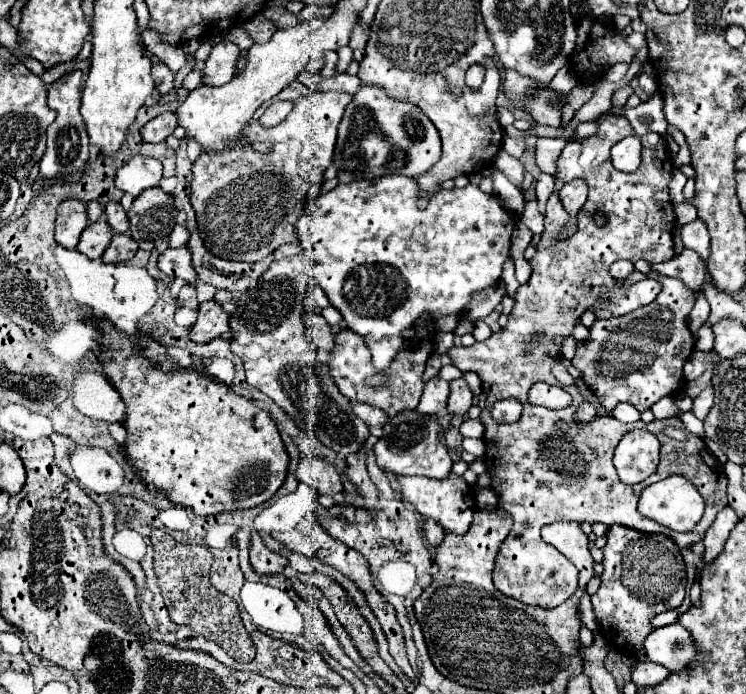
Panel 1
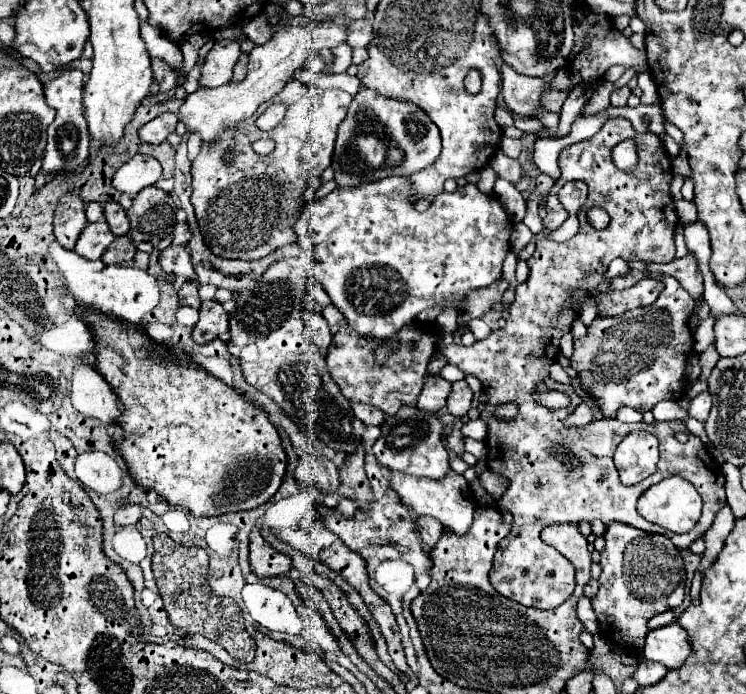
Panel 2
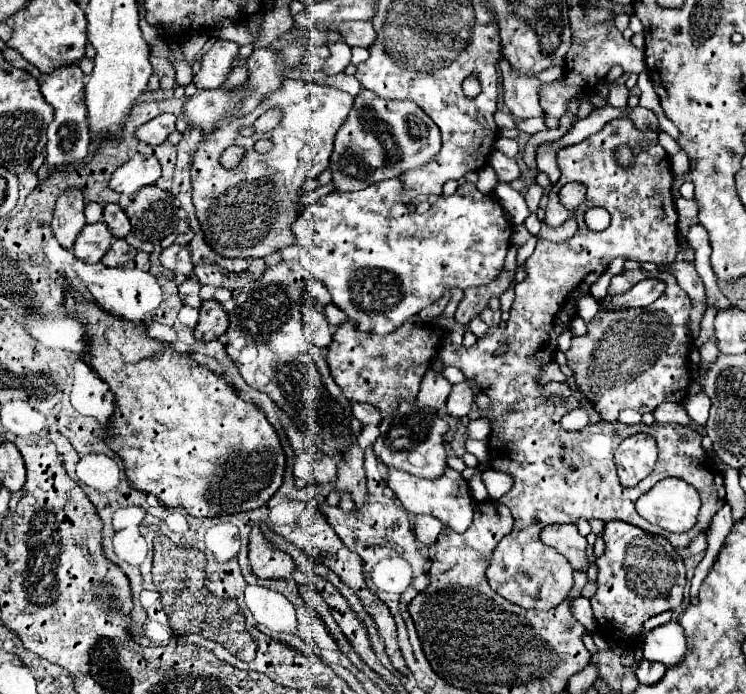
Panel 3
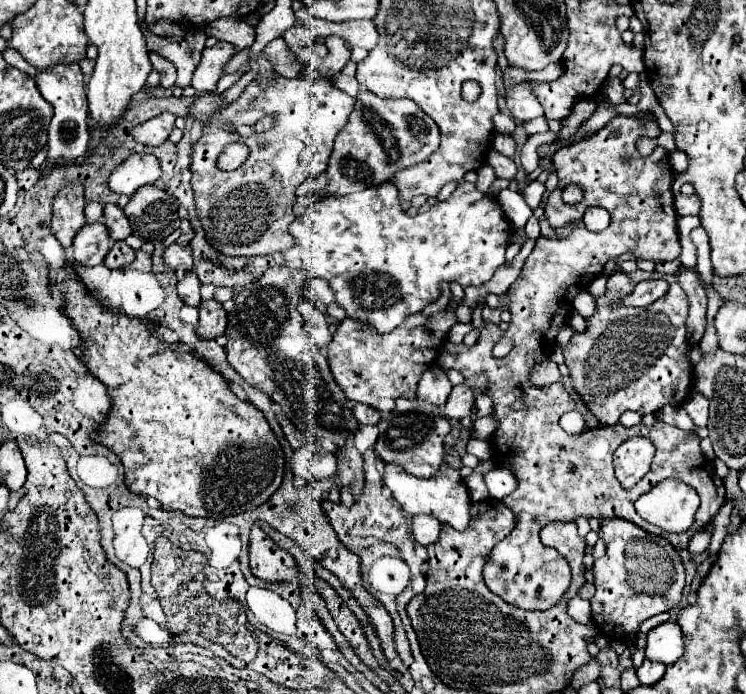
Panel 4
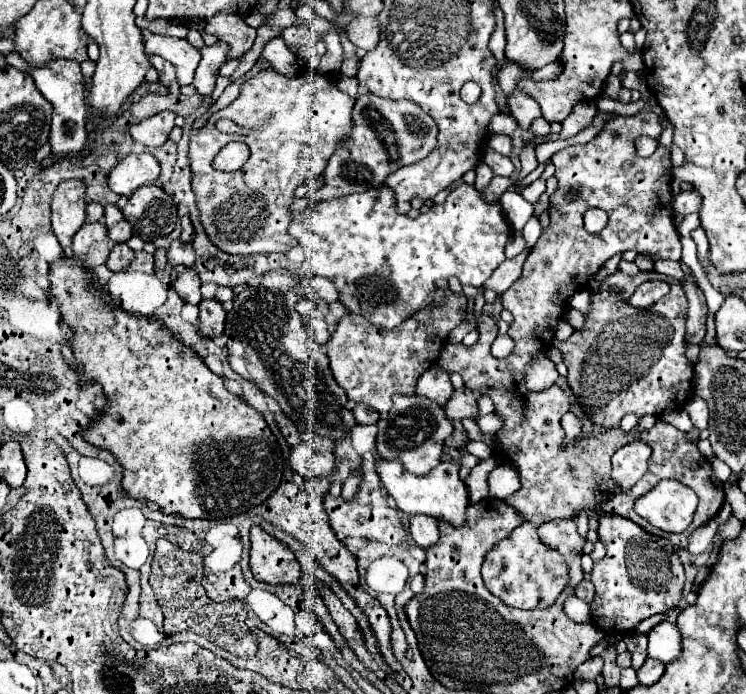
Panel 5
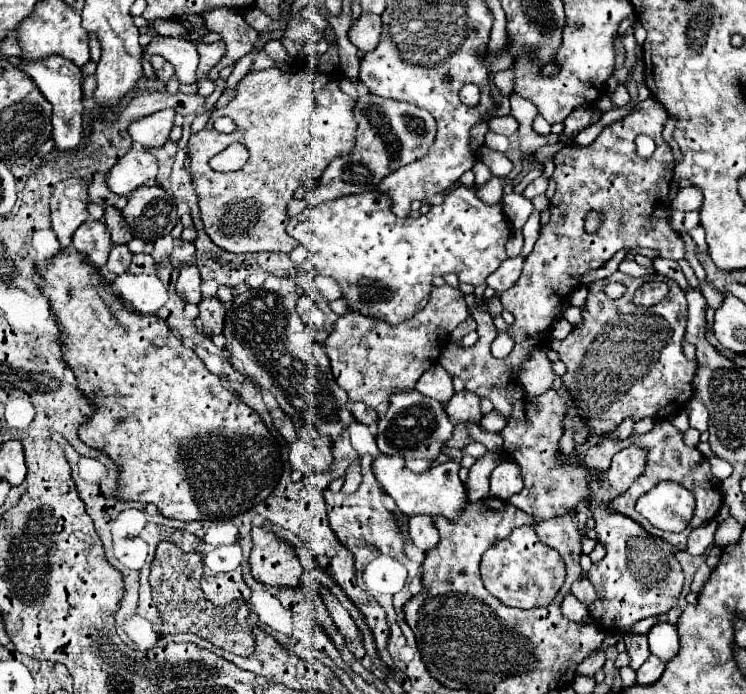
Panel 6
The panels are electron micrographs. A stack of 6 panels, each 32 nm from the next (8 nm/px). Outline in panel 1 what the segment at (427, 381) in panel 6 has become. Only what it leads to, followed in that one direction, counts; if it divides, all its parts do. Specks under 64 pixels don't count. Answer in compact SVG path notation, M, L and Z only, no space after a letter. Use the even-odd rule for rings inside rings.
M432 378L424 386L424 394L418 404L420 414L444 414L446 412L446 400L448 400L448 382L442 378Z

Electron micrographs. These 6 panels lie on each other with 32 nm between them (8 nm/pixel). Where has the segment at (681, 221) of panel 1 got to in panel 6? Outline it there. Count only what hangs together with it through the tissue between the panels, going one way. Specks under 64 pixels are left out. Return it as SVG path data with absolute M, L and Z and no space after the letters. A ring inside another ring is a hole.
M696 186L690 188L680 188L678 196L672 200L672 208L680 210L680 212L692 212L692 210L700 210L702 204L702 192Z

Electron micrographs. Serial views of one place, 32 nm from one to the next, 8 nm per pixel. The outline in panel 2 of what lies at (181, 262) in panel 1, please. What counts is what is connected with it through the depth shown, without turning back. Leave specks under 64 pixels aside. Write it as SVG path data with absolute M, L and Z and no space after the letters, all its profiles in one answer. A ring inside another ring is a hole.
M170 246L170 248L162 250L160 252L160 266L170 276L184 278L188 282L196 280L196 272L192 268L190 252L186 250L186 246Z

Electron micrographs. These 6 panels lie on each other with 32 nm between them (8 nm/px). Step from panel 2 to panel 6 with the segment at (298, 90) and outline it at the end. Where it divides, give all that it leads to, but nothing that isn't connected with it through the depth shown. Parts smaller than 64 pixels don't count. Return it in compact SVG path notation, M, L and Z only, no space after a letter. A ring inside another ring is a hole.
M297 67L294 72L282 72L278 68L268 68L260 72L246 74L238 84L236 98L220 110L214 110L204 130L194 134L188 142L190 148L190 168L194 174L194 190L198 194L198 206L202 212L204 230L210 240L226 252L232 254L248 254L248 252L290 252L298 246L298 242L286 234L288 212L286 206L292 200L292 194L298 186L318 180L332 158L338 154L350 152L354 146L354 130L356 120L352 114L354 100L346 96L340 88L340 74L324 74L316 70ZM220 116L228 116L234 120L236 130L232 134L222 134L214 128L214 120ZM242 142L250 158L238 172L214 172L210 168L210 158L222 152L228 144Z

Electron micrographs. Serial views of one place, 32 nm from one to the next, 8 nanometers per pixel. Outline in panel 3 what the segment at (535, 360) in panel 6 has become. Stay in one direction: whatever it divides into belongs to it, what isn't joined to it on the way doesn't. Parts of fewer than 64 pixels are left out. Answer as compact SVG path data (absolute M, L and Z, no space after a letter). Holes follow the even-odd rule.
M552 362L552 364L548 364L548 368L544 368L544 372L542 372L542 376L540 376L540 384L546 384L546 382L566 382L566 376L562 374L562 370L560 370L560 366L556 364L556 362Z

